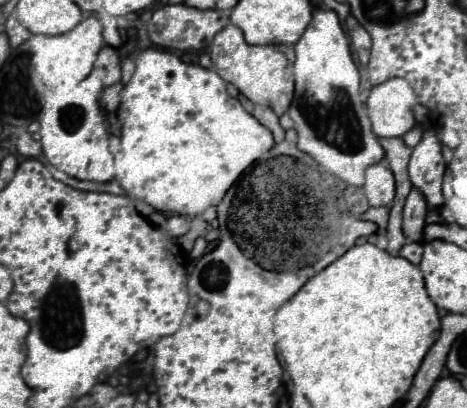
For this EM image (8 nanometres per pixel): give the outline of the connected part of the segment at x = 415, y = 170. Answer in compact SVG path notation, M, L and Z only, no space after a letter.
M428 131L424 139L414 147L408 171L412 185L424 191L424 199L428 199L428 207L432 207L438 213L444 211L442 177L446 171L446 161L440 153L440 141L434 131Z

